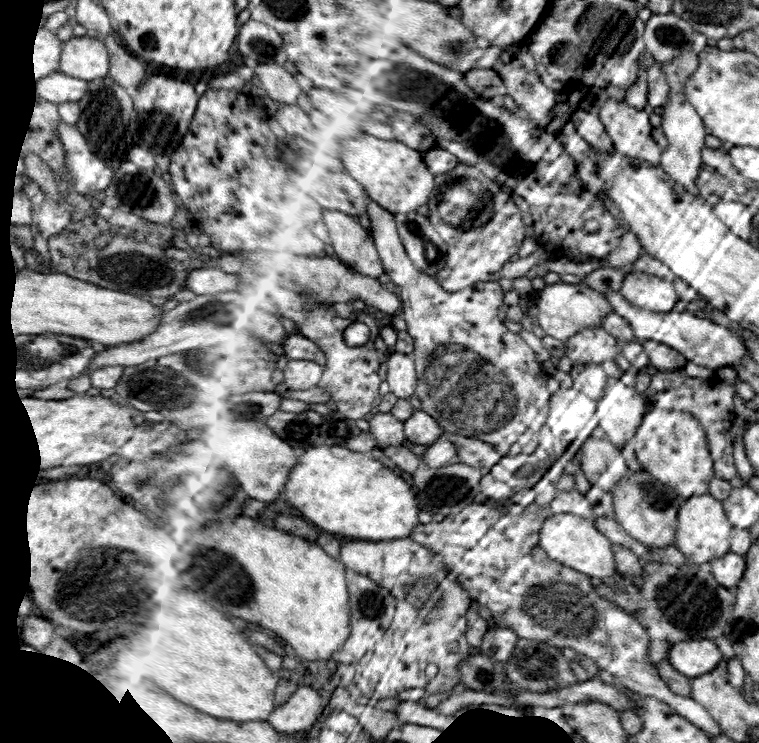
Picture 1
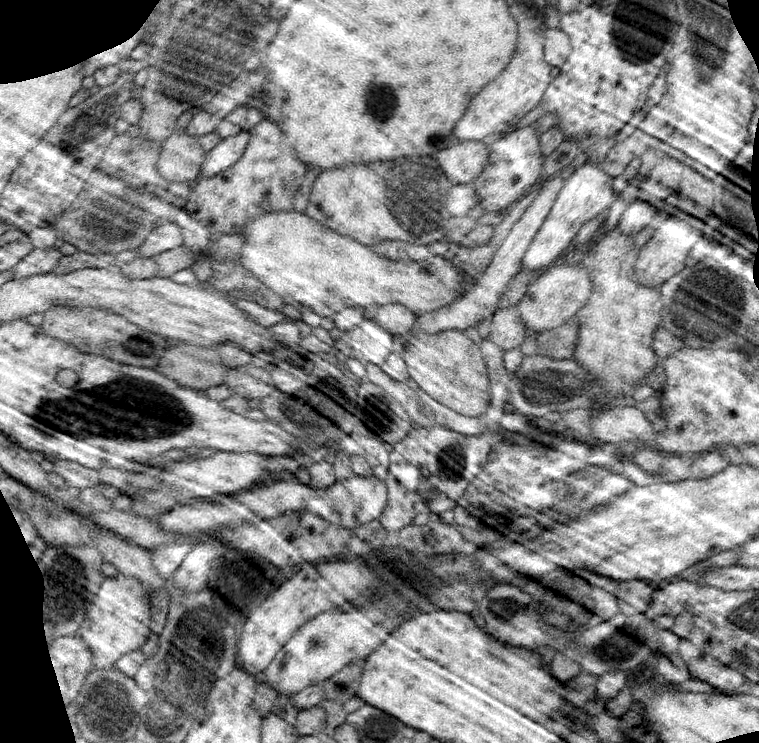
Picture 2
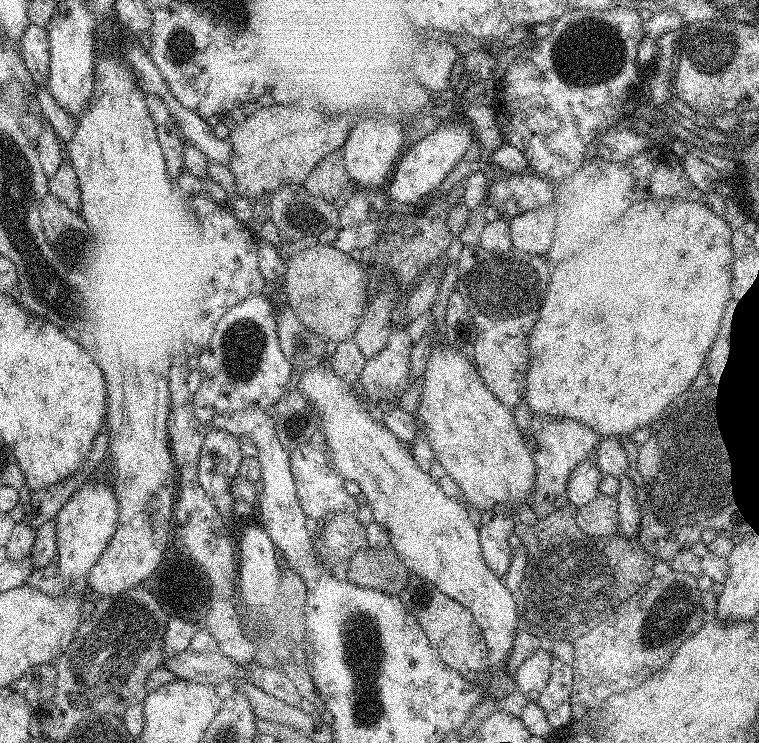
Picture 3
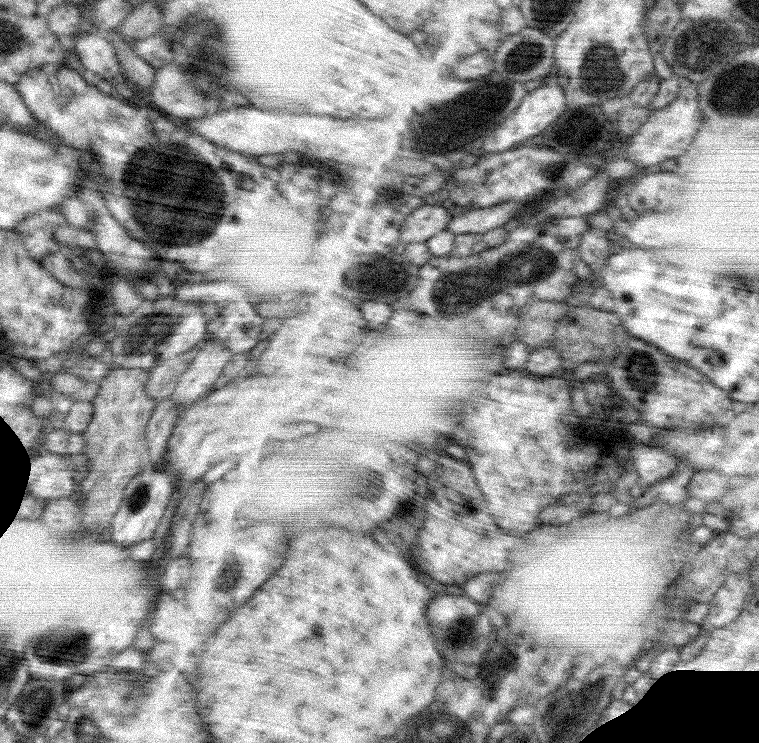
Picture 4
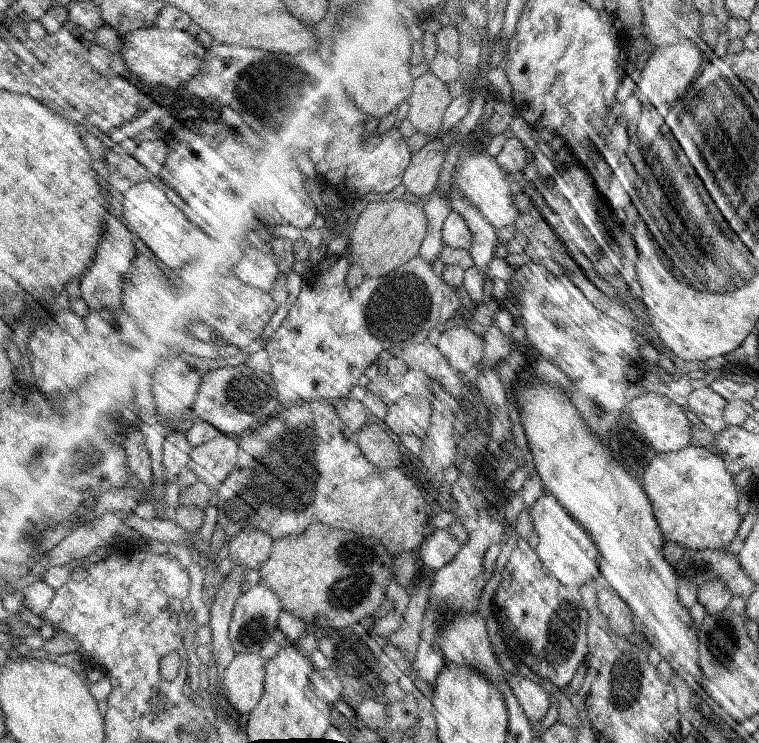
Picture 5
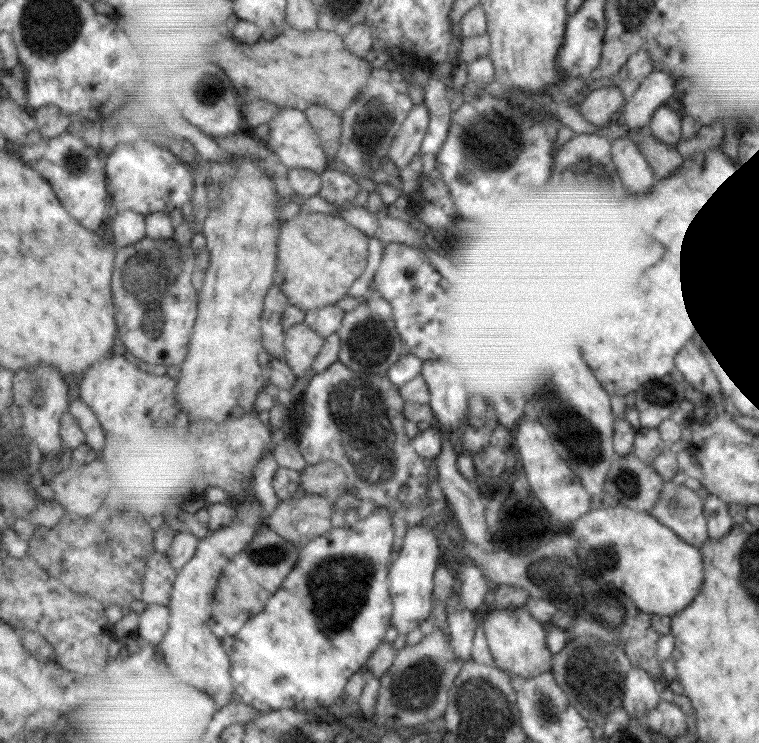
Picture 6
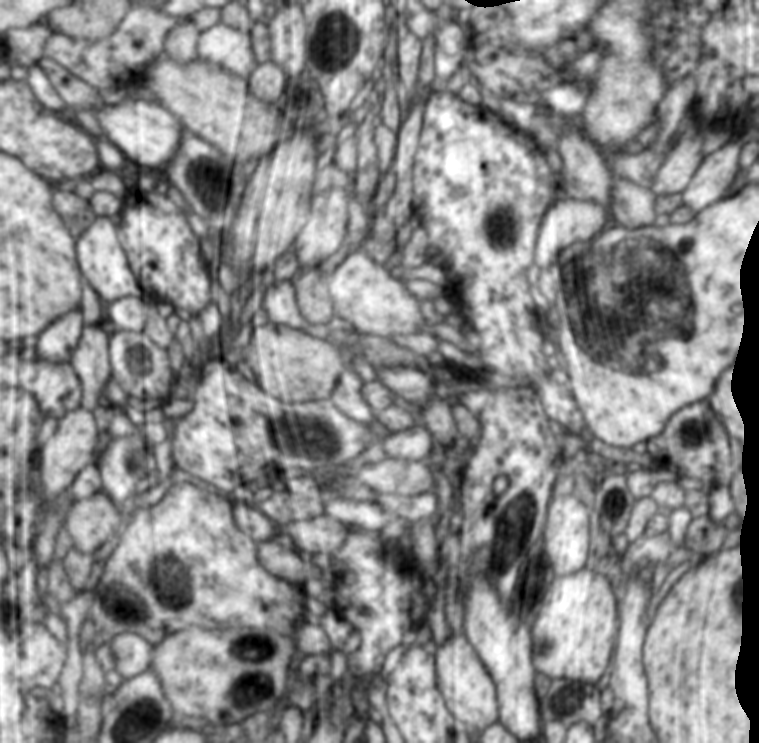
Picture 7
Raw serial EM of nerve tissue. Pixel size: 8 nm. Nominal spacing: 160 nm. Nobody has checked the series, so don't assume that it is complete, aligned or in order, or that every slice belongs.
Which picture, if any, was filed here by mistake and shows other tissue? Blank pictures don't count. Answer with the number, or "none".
1

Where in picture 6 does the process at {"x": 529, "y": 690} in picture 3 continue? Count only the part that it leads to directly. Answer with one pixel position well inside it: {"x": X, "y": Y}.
{"x": 154, "y": 620}

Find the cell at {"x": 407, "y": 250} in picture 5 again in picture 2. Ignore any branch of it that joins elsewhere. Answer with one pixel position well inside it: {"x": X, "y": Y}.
{"x": 451, "y": 371}

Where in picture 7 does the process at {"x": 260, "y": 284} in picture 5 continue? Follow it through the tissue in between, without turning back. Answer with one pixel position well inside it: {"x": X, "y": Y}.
{"x": 156, "y": 330}

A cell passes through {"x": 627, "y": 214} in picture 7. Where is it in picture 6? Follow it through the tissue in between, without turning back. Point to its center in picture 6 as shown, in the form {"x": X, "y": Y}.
{"x": 663, "y": 159}

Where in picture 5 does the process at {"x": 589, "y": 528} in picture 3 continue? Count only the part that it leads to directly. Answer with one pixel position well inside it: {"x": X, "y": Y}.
{"x": 214, "y": 459}

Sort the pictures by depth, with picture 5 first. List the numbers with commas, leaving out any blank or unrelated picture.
5, 7, 4, 6, 2, 3

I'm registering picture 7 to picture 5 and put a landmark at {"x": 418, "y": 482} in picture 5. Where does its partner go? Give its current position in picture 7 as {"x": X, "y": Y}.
{"x": 313, "y": 589}

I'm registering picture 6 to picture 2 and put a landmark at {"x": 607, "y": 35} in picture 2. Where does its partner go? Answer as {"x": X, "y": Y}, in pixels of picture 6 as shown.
{"x": 48, "y": 64}

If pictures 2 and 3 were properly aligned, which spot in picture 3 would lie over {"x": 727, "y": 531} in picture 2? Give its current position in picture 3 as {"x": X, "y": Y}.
{"x": 96, "y": 82}

